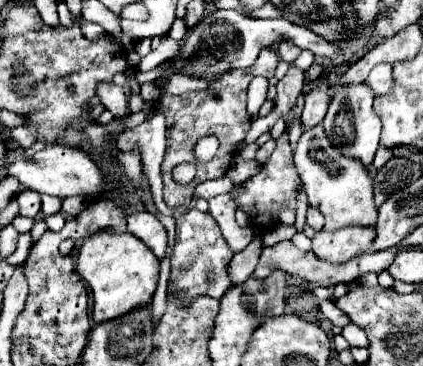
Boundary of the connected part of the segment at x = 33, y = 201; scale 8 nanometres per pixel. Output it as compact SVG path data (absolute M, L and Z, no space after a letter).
M25 190L17 196L17 202L21 204L21 216L35 218L41 210L41 196L35 190Z

